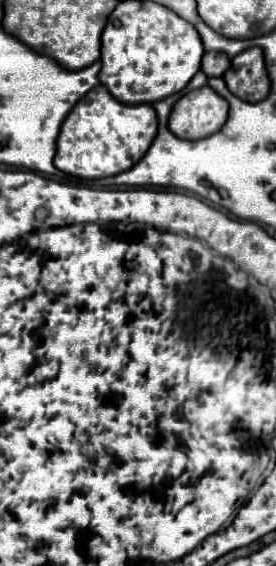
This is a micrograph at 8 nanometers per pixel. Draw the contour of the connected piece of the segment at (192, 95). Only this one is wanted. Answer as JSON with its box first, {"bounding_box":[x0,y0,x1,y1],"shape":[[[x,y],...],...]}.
{"bounding_box":[169,85,227,139],"shape":[[[205,85],[189,91],[175,103],[169,115],[169,129],[181,139],[203,139],[223,127],[227,113],[227,101]]]}

